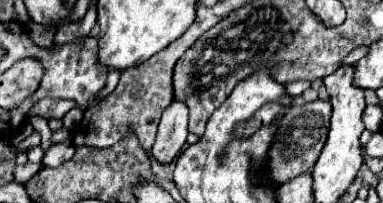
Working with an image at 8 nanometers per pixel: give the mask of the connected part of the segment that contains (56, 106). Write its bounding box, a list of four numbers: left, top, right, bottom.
[29,98,77,118]

